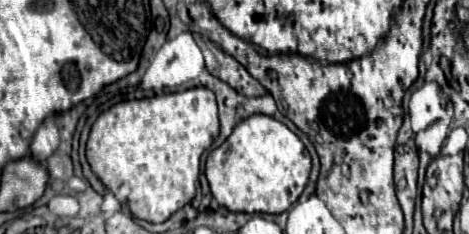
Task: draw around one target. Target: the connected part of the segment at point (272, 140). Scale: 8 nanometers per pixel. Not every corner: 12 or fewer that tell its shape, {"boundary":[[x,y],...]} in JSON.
{"boundary":[[271,116],[247,117],[205,175],[235,213],[283,213],[311,157]]}

